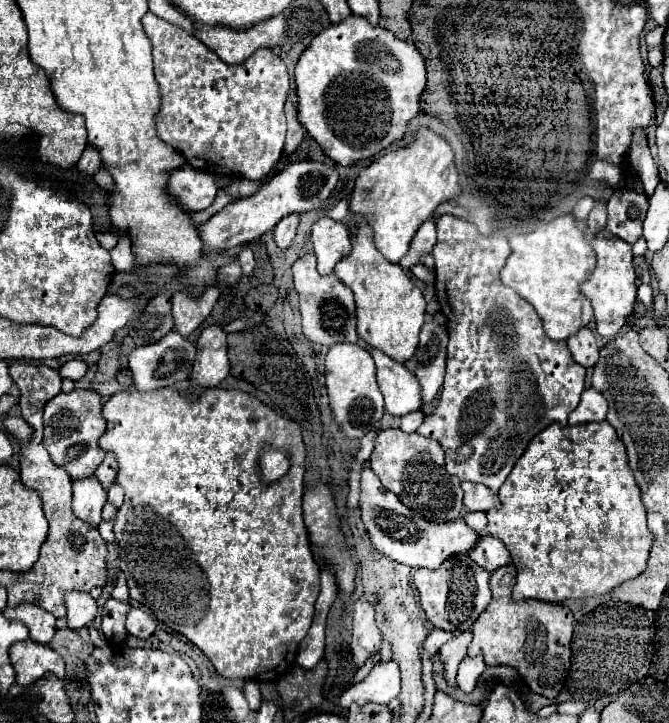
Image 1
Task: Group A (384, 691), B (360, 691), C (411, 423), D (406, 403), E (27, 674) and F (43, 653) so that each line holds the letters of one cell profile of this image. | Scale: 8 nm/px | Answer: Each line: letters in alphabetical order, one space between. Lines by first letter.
A B
C
D
E F

